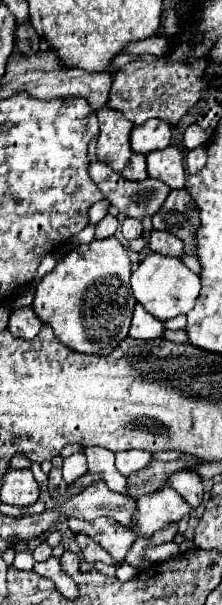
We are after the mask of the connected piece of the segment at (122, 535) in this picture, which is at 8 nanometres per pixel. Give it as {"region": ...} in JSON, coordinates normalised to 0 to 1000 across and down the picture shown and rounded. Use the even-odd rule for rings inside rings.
{"region":[[[450,855],[423,861],[369,861],[369,858],[315,858],[306,871],[324,881],[378,881],[414,888],[432,898],[450,898],[523,931],[550,931],[586,898],[613,891],[577,871],[550,871],[541,864],[495,864],[486,855]]]}

